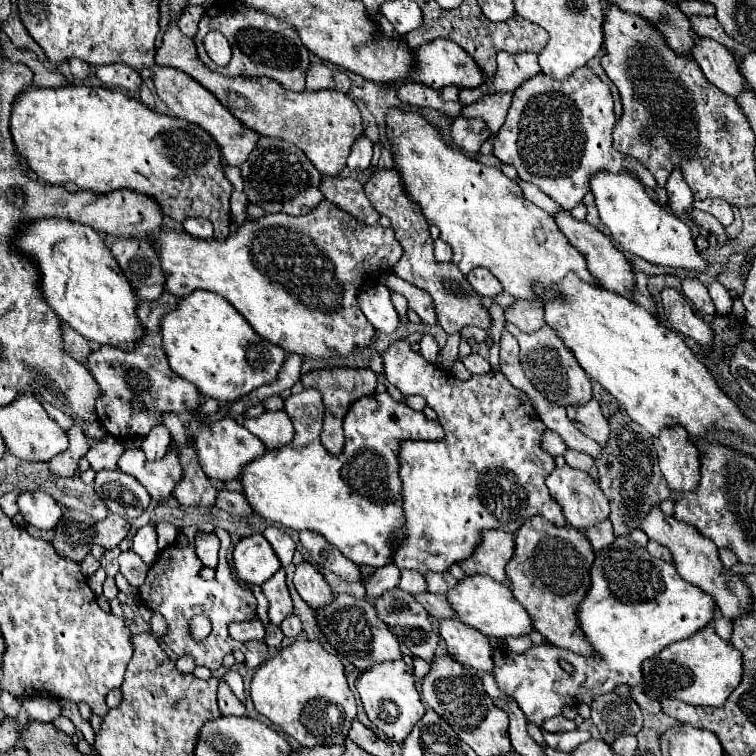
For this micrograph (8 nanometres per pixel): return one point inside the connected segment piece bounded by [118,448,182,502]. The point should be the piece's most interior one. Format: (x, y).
(158, 478)

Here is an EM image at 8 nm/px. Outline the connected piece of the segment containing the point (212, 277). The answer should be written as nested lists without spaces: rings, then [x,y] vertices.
[[[322,200],[312,212],[302,216],[268,214],[258,220],[248,220],[226,240],[198,240],[178,230],[158,230],[150,242],[166,274],[166,292],[176,298],[184,298],[194,290],[216,292],[224,296],[262,338],[286,352],[312,358],[348,356],[354,346],[368,346],[372,342],[374,328],[358,310],[358,288],[364,280],[376,276],[380,268],[392,270],[402,256],[392,228],[366,226],[328,200]]]

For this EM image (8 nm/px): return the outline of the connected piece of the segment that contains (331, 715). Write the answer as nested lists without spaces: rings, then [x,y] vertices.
[[[296,640],[290,646],[282,648],[274,658],[266,660],[252,678],[250,696],[258,714],[266,716],[284,734],[296,738],[306,748],[316,748],[318,744],[342,746],[346,730],[350,730],[350,722],[356,718],[356,700],[346,684],[342,662],[338,660],[338,656],[328,654],[316,640]]]

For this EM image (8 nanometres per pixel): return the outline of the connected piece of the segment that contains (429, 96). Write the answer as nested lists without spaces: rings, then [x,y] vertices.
[[[402,82],[398,86],[398,100],[412,108],[422,110],[436,110],[448,116],[456,116],[460,112],[458,102],[458,88],[442,88],[442,90],[430,90],[428,86],[416,84],[416,82]]]

